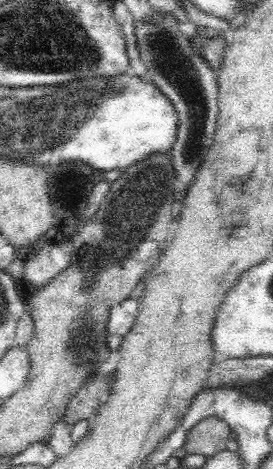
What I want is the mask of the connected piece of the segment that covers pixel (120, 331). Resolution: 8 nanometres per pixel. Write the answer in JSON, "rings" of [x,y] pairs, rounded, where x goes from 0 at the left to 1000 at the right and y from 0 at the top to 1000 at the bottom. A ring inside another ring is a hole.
{"rings":[[[509,635],[462,638],[418,650],[399,665],[388,704],[396,706],[392,738],[399,748],[432,748],[451,731],[454,719],[473,710],[480,695],[495,689],[495,678],[509,655]]]}

